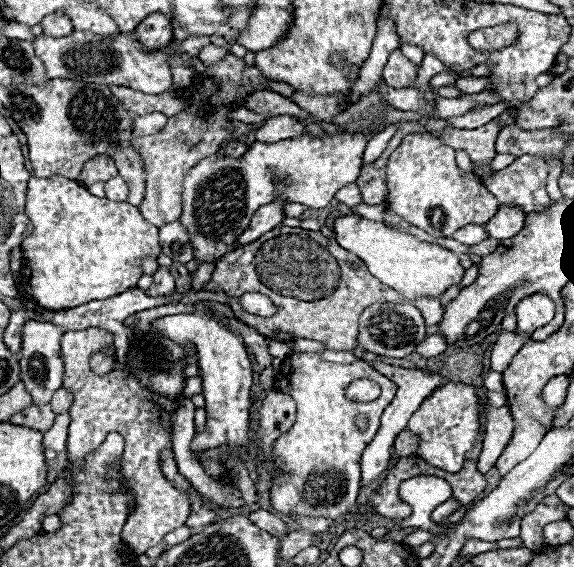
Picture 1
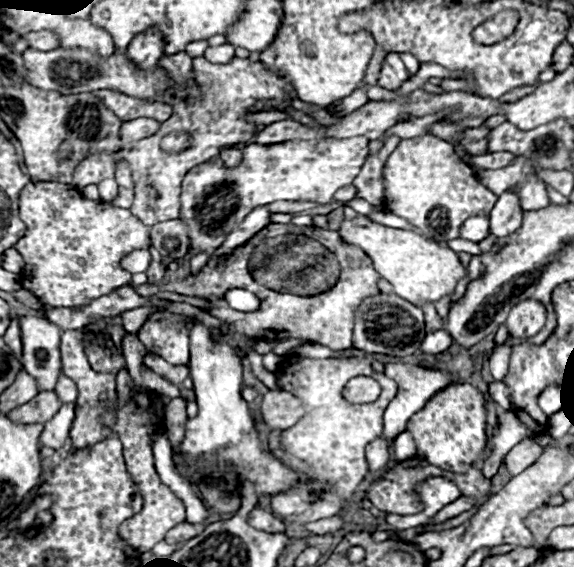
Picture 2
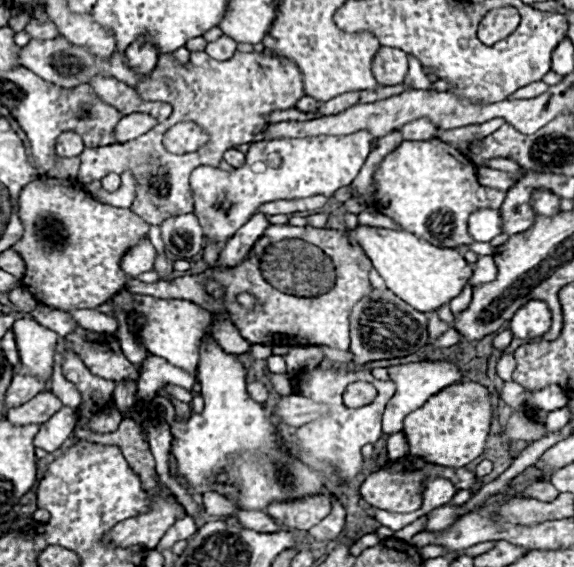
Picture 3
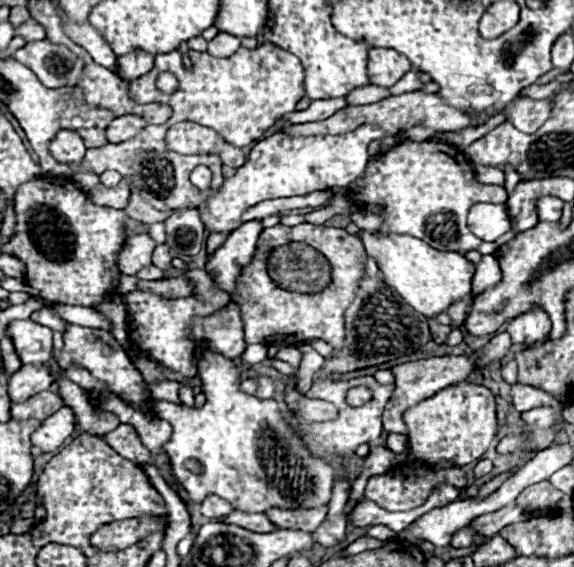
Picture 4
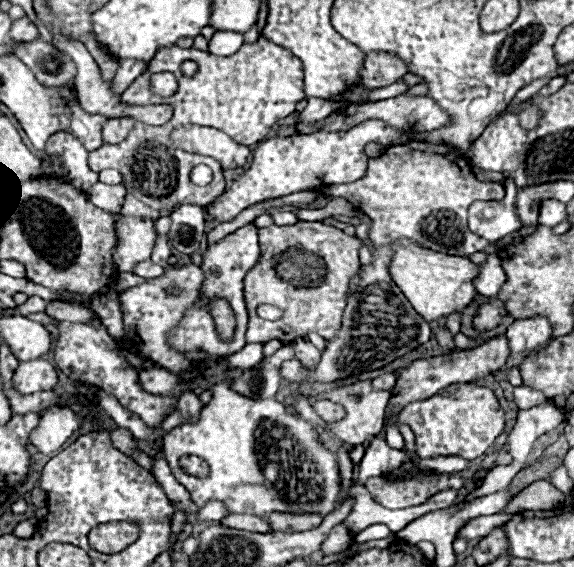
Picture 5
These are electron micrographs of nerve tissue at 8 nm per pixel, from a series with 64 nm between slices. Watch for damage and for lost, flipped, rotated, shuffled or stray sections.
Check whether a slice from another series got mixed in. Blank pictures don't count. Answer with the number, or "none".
none

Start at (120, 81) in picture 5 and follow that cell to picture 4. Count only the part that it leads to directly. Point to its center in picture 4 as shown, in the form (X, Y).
(136, 64)

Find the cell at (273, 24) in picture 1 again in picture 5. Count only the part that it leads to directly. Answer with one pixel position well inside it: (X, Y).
(235, 5)

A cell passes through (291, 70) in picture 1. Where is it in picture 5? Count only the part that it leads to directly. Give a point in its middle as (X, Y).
(300, 7)

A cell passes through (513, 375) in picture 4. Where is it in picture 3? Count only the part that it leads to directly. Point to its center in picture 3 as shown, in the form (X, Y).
(506, 365)

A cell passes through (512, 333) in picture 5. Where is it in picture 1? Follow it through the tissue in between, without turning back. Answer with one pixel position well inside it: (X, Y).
(535, 311)

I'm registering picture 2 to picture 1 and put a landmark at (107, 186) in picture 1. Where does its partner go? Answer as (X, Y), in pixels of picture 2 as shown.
(102, 189)

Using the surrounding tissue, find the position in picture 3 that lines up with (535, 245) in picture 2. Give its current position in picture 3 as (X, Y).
(541, 245)

